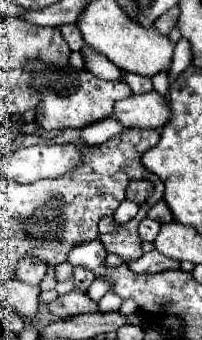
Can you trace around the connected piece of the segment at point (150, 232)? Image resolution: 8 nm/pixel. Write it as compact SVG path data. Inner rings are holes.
M149 217L139 223L139 235L141 235L143 241L151 241L153 243L155 237L157 237L157 233L159 233L159 229L161 229L161 223L153 221Z

